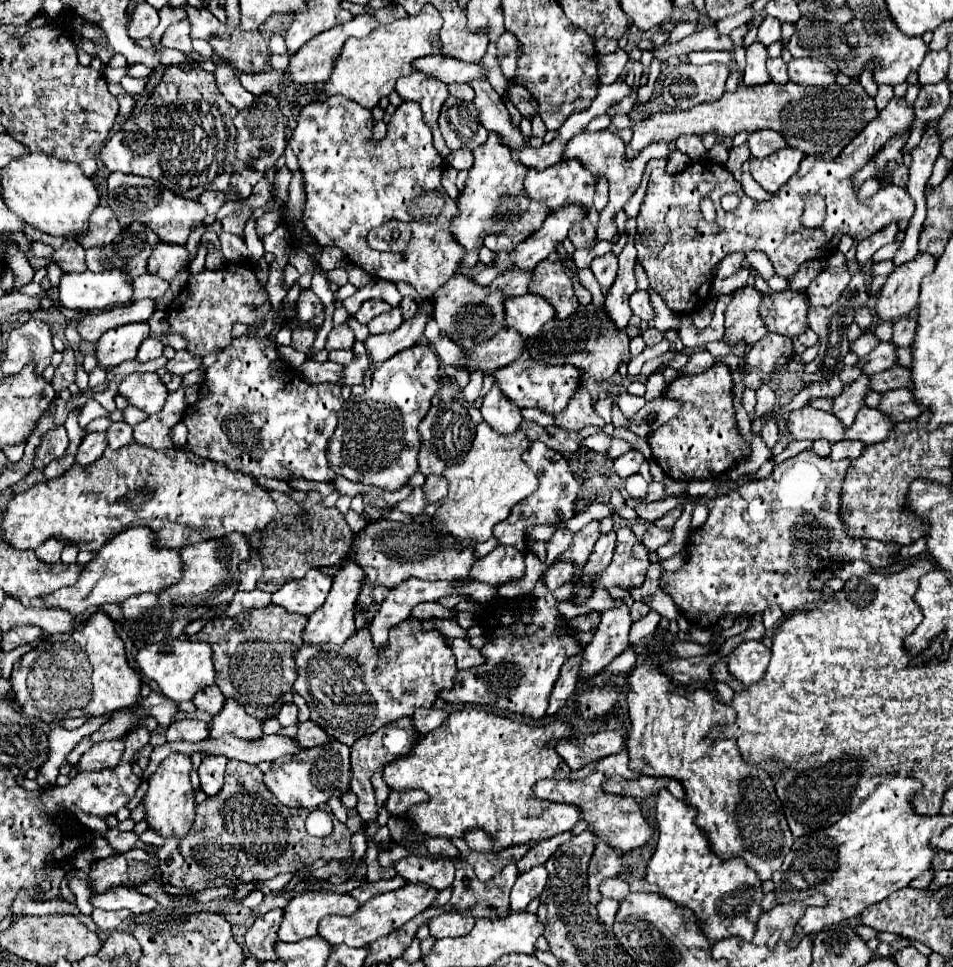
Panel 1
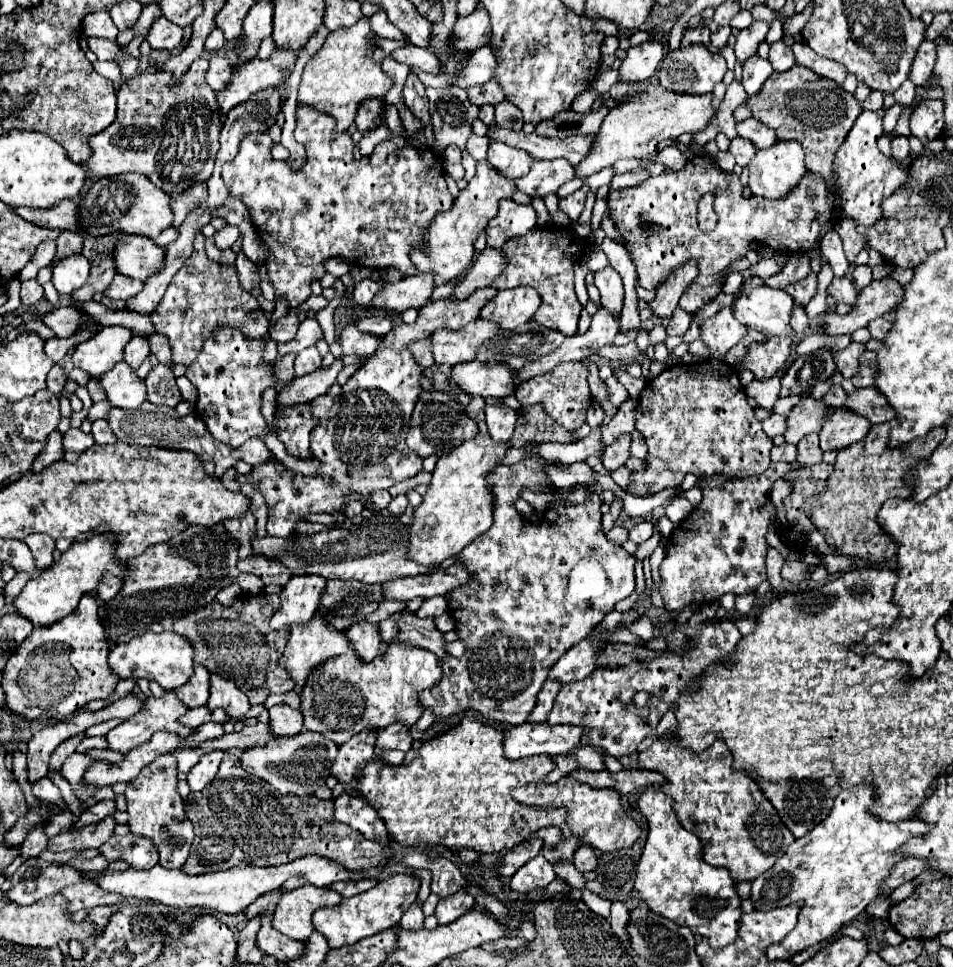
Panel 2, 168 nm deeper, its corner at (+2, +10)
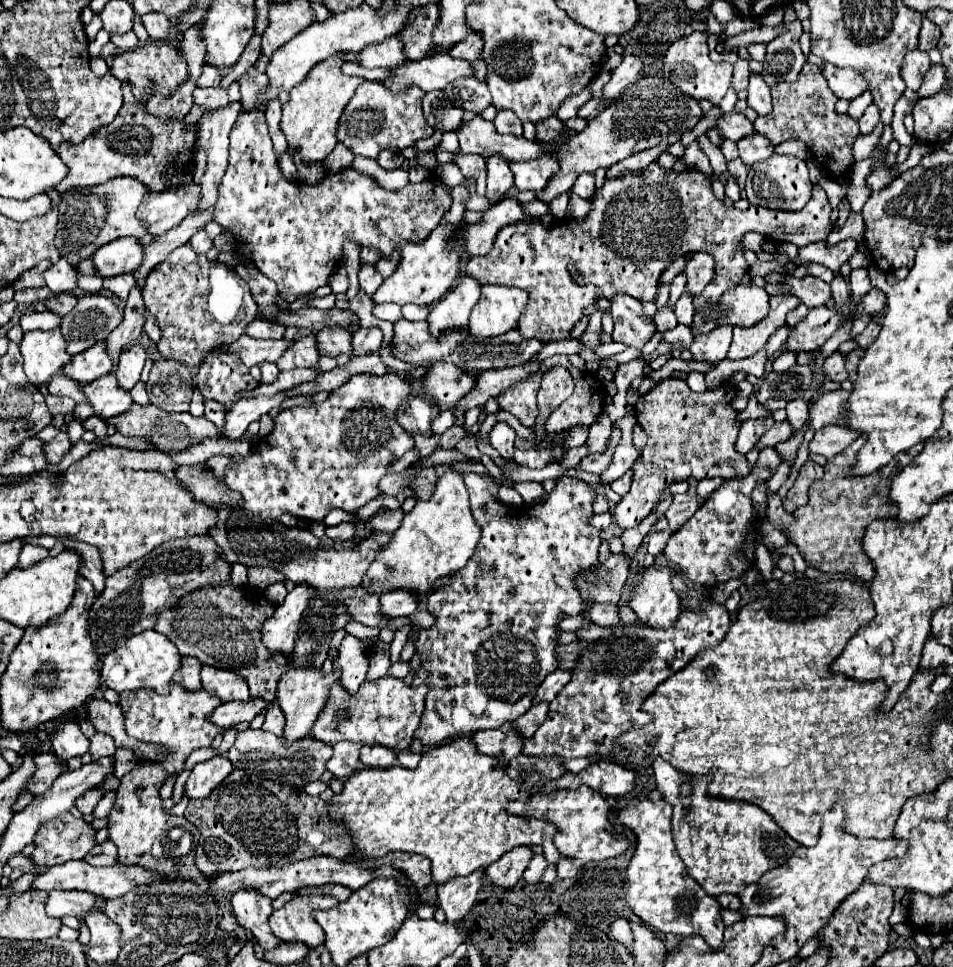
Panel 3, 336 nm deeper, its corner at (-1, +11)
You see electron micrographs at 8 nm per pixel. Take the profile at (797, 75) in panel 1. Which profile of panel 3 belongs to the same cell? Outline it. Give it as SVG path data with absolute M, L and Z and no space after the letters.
M824 63L822 65L822 75L830 83L830 89L834 91L836 97L854 99L860 93L868 91L866 79L862 79L862 75L854 69L850 69L850 67L836 67L832 63Z

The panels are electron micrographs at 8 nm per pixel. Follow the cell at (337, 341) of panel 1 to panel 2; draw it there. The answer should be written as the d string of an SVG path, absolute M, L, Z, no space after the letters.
M305 318L297 330L297 336L291 340L291 342L285 342L285 344L279 344L277 350L279 350L279 356L287 356L289 352L301 352L303 348L307 346L315 346L317 340L323 338L323 332L317 324L315 318Z

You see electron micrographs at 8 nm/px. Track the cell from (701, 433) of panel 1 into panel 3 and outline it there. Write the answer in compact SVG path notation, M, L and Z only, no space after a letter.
M668 377L660 383L656 383L648 393L640 395L636 401L636 421L648 435L648 445L638 457L638 461L632 467L632 487L628 495L622 497L622 501L614 509L614 521L622 529L630 529L638 525L650 511L662 501L662 495L666 493L666 487L670 483L678 481L688 481L690 477L694 479L710 479L710 477L720 477L720 479L738 479L746 477L752 471L752 465L748 463L746 455L736 451L736 439L738 439L738 429L742 421L736 419L738 411L732 407L732 399L738 395L738 387L732 385L730 381L718 385L716 389L708 389L704 393L694 393L684 379L674 379Z

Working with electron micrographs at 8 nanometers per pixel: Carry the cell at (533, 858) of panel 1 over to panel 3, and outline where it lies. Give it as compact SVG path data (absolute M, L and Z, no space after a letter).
M530 845L514 847L514 851L508 851L486 869L486 877L494 885L510 889L522 879L522 873L526 871L532 857L534 857L534 851Z

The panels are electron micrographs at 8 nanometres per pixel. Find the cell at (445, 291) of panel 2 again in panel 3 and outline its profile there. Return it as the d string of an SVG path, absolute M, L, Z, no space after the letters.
M406 304L402 307L402 316L409 321L426 320L430 309L428 306L418 306L415 304Z

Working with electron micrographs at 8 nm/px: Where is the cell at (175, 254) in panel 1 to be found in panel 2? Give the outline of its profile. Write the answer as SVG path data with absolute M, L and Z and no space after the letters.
M127 236L115 244L115 272L147 280L153 272L163 266L165 250L159 248L151 238L145 236Z

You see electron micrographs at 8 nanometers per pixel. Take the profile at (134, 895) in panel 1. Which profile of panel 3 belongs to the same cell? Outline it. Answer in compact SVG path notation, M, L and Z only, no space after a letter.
M52 891L46 903L46 911L50 917L74 915L80 919L92 911L94 903L98 903L98 897L88 891Z

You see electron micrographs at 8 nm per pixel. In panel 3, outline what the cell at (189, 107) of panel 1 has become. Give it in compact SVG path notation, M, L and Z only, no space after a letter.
M124 81L122 91L124 91L124 105L110 125L102 127L94 135L88 135L84 139L84 143L80 143L80 145L62 145L62 147L56 149L60 159L70 169L66 179L56 187L60 193L66 191L66 189L72 189L72 187L100 185L100 183L106 183L114 177L140 179L142 183L146 183L146 187L150 191L166 191L170 187L178 187L186 179L186 171L194 165L194 153L196 153L194 147L196 147L196 141L198 141L198 137L196 137L198 123L186 125L186 119L172 119L172 117L168 121L162 121L158 115L152 115L152 113L146 111L146 101L138 101L134 97L132 83Z

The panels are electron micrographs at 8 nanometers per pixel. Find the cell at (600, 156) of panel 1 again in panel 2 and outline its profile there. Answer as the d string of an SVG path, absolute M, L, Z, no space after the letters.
M489 126L487 138L491 142L505 142L513 148L525 150L535 160L555 160L565 158L571 164L579 164L591 150L593 136L569 136L569 138L543 138L525 132L513 132L499 126Z

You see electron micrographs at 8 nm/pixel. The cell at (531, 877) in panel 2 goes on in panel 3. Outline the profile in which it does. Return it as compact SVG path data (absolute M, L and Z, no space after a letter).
M534 855L534 859L530 861L530 865L526 867L524 881L526 883L540 883L546 867L548 867L548 861L544 859L544 855Z

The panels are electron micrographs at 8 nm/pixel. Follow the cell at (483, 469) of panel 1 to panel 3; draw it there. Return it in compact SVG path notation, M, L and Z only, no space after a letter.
M450 467L442 477L438 477L432 497L426 501L418 499L414 509L406 513L402 527L394 531L392 541L382 547L378 559L366 573L366 591L380 595L384 591L402 587L424 595L428 589L432 589L432 583L438 577L452 575L466 565L480 537L482 527L470 511L462 473Z

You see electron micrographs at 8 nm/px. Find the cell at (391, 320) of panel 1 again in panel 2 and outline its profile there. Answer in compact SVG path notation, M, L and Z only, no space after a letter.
M379 316L379 318L361 318L357 322L357 328L359 328L359 332L367 332L373 336L385 336L393 328L393 324L389 318Z

